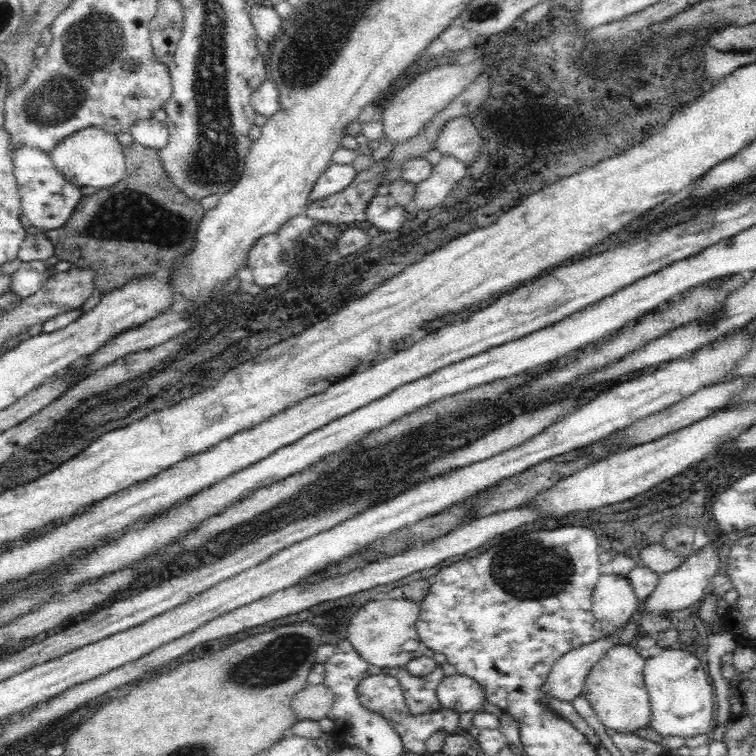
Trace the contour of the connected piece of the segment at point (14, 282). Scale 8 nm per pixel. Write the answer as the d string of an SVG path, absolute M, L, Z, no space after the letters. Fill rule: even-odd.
M42 260L22 262L20 268L11 275L10 288L18 297L34 294L49 277L47 269L46 262Z

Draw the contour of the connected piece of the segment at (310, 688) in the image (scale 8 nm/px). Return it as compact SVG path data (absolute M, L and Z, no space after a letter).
M308 684L304 690L298 692L292 700L292 710L298 721L320 721L328 717L335 702L335 695L324 684Z

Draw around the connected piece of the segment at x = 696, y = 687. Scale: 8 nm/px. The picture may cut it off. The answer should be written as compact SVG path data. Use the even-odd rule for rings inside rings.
M664 648L657 656L648 657L645 660L644 681L646 689L650 694L650 705L652 708L652 719L650 728L664 737L681 736L685 739L697 736L698 734L710 734L712 731L712 714L714 704L712 697L715 695L711 678L700 664L700 660L690 651L681 649Z

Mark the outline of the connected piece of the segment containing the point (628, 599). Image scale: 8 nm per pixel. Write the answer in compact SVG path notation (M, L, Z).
M601 574L592 593L594 616L605 634L630 620L637 608L637 596L630 581L617 574Z

